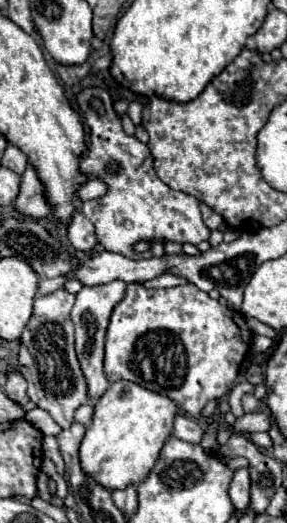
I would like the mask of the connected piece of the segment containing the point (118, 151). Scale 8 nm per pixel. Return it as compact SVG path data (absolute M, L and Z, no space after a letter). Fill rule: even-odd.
M87 87L77 95L77 103L79 103L79 109L83 111L83 117L91 135L89 147L79 159L79 171L93 175L107 185L107 191L103 197L81 203L81 211L95 225L95 235L97 235L97 241L103 245L103 249L121 253L131 259L143 259L143 257L163 255L165 241L175 241L175 243L189 241L197 245L209 239L211 231L201 219L199 199L181 191L173 191L171 195L171 189L153 171L153 157L147 145L123 131L121 119L113 109L111 95L101 87ZM91 97L99 97L105 103L107 113L103 117L99 117L89 107ZM109 161L117 161L121 165L121 171L111 173L107 169ZM137 241L147 241L149 249L145 253L135 253L133 245Z

